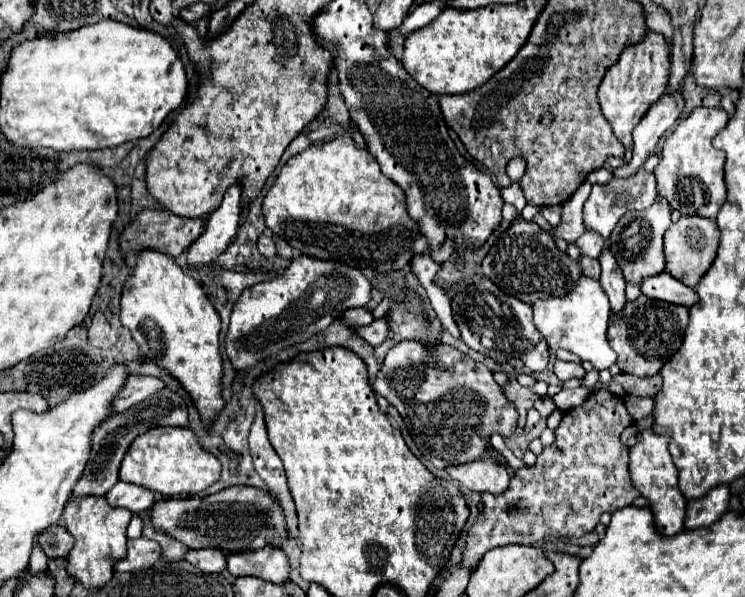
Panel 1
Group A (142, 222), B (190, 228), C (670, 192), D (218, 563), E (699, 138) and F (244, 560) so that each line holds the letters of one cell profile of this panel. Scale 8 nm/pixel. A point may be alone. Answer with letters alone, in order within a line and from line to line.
A B
C E
D
F

